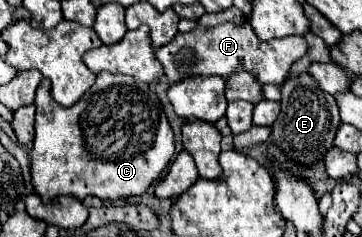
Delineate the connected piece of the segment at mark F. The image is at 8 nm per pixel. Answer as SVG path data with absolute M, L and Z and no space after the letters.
M249 21L245 23L223 23L217 27L197 27L189 33L177 33L175 39L155 51L163 71L171 83L179 83L189 77L211 77L229 75L237 69L247 69L259 77L261 83L281 85L287 71L307 51L303 37L283 37L271 41L259 41Z

